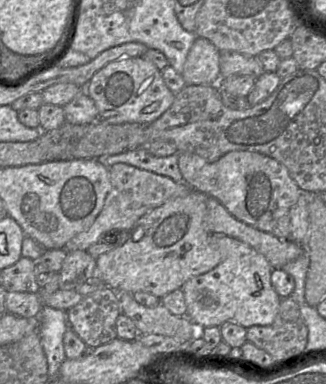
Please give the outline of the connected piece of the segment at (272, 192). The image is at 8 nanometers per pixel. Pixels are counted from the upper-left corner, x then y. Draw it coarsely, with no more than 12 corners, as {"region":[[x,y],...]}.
{"region":[[253,151],[178,153],[183,180],[237,220],[289,239],[303,192]]}

